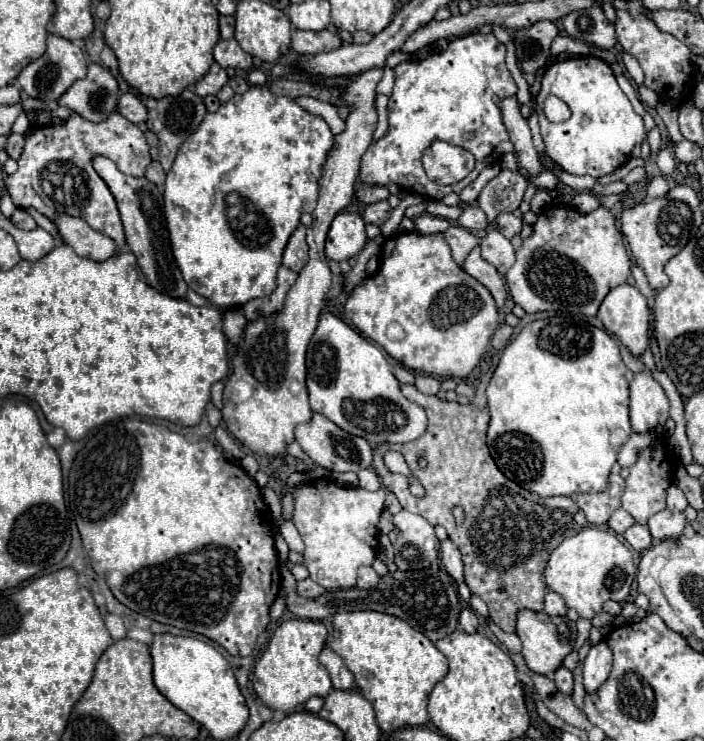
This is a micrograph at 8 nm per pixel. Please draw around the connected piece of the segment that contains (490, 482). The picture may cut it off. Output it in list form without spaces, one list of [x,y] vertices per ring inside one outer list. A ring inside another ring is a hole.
[[[400,383],[402,395],[420,405],[428,415],[428,429],[416,441],[404,445],[382,443],[374,449],[374,469],[384,487],[390,489],[400,505],[426,517],[432,525],[438,523],[448,531],[448,537],[458,545],[464,561],[464,579],[472,593],[480,595],[488,603],[490,619],[506,633],[514,633],[516,611],[532,609],[542,611],[546,583],[544,567],[554,547],[566,537],[576,535],[586,517],[570,497],[538,497],[532,491],[522,489],[500,469],[486,447],[488,411],[476,411],[470,405],[450,403],[436,395],[424,395],[414,385]],[[394,449],[406,457],[406,463],[420,485],[426,489],[424,497],[410,493],[408,479],[404,475],[390,473],[382,463],[382,453]],[[418,459],[428,459],[428,467],[422,469]],[[460,505],[466,513],[464,523],[458,527],[452,519],[452,507]]]

